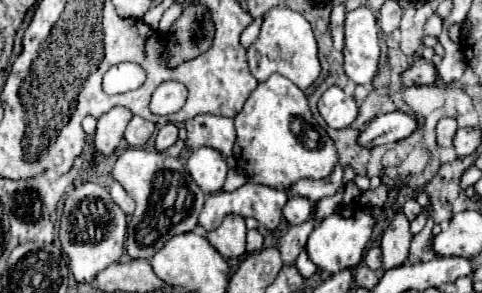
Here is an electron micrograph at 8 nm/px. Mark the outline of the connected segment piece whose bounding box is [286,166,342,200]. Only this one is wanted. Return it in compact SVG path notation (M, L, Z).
M336 166L332 170L332 174L328 178L324 178L324 180L304 178L304 180L298 180L298 182L290 184L286 188L286 194L288 196L300 194L300 196L306 196L306 198L312 198L312 200L322 200L326 196L336 194L340 186L342 186L342 166Z

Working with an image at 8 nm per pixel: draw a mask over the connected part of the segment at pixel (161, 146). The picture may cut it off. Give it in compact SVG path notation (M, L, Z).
M166 124L166 126L162 126L158 130L156 140L154 140L154 146L156 146L158 152L162 152L162 150L170 148L176 140L178 140L178 128L174 124Z

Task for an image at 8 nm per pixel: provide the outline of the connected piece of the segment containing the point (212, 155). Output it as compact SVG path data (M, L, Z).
M198 148L188 158L188 170L192 180L202 188L202 192L212 194L222 190L228 162L214 148Z

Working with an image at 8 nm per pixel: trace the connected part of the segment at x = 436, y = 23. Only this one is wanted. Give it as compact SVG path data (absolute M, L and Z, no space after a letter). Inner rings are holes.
M434 14L434 16L426 22L424 34L426 34L426 36L434 36L434 38L438 38L438 36L440 36L440 32L442 32L442 20Z

